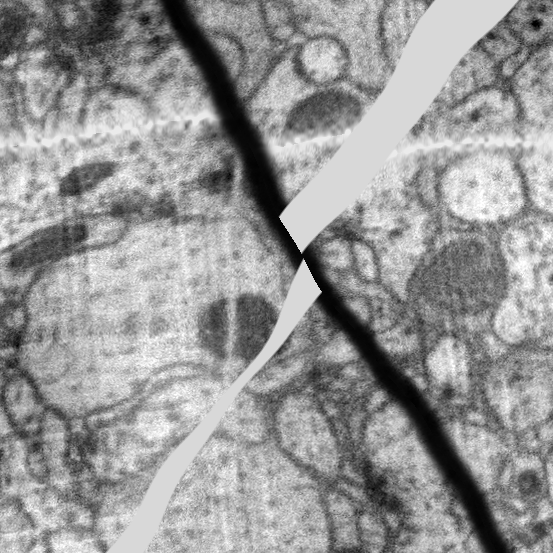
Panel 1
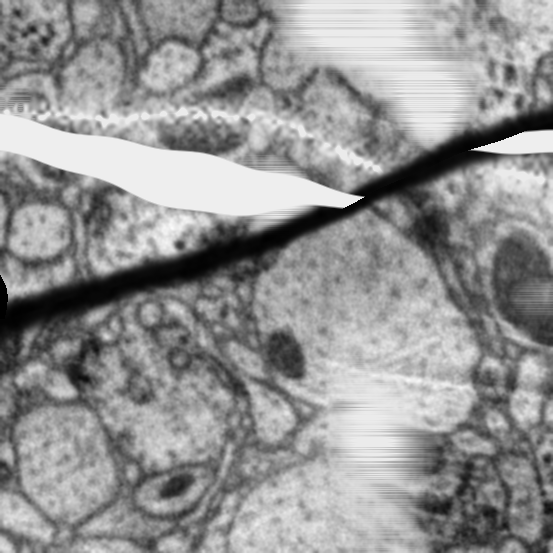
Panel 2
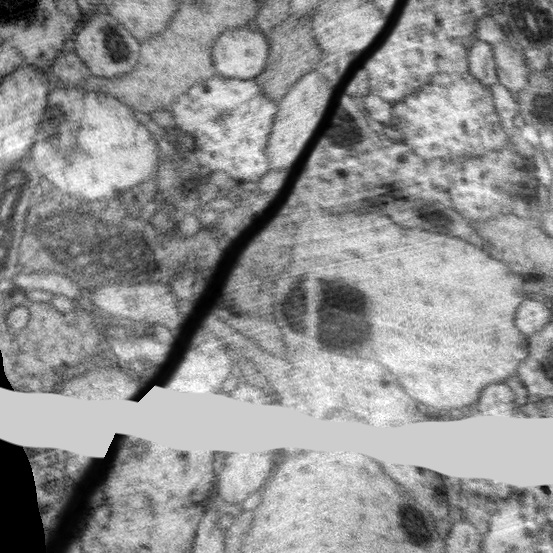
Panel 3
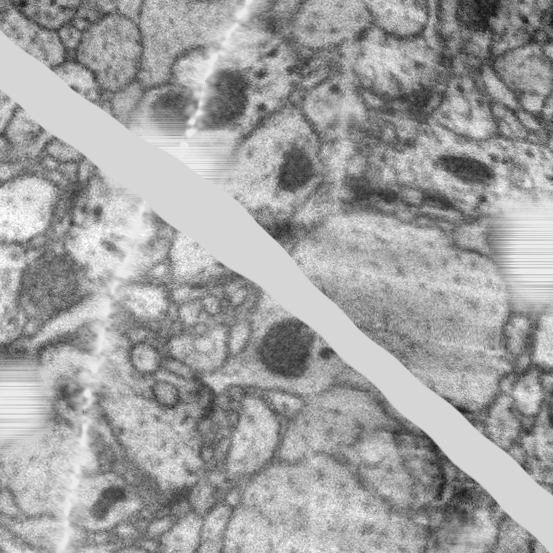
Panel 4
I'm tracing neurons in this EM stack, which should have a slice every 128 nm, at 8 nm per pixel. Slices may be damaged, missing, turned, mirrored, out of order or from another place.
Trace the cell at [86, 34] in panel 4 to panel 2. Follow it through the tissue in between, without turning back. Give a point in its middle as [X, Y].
[93, 78]

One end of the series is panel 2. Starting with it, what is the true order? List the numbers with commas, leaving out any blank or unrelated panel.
2, 4, 1, 3

